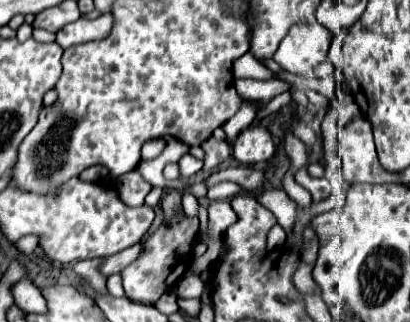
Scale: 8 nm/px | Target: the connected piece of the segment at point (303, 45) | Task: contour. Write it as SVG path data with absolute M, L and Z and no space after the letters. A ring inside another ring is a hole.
M295 23L279 43L273 59L289 73L309 73L315 65L327 61L331 39L333 33L319 23Z

